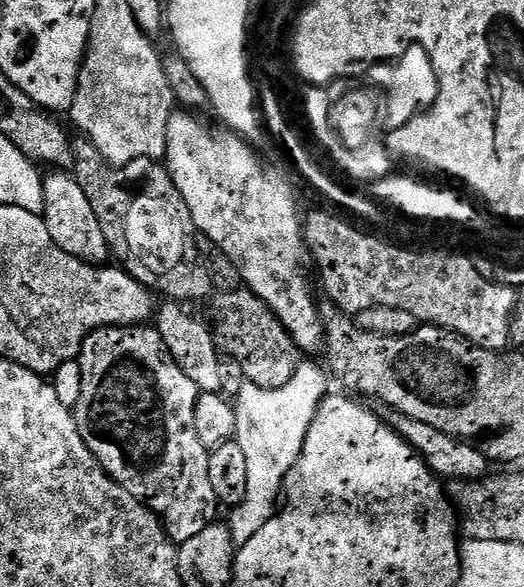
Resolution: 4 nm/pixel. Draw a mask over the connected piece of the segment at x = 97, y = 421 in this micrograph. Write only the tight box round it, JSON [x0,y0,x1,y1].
[74,328,218,546]

